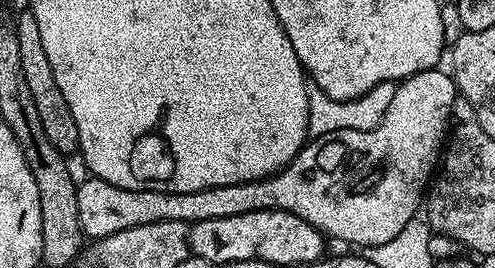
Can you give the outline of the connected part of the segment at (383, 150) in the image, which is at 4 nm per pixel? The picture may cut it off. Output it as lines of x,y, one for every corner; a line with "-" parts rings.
430,69
428,71
420,71
410,76
408,79
401,81
394,90
391,105
388,106
387,113
381,122
370,131
358,130
342,130
333,131
332,134
326,134
311,139
303,145
301,151
298,152
296,158
292,160
281,171
274,173
272,176
266,176
264,179
253,180
248,183
233,183
232,186
210,187
202,191
192,192
166,192
166,191
134,191
124,190
123,187
112,186
111,183
104,182
103,179
90,177
88,182
78,185
77,190
77,206
79,207
80,226
83,235
90,240
95,240
100,237
108,237
109,234
119,233
120,230
131,229
132,226
146,226
153,222
160,221
184,221
187,224
196,221
208,221
212,218
234,217
236,214
254,213
256,210
262,209
280,209
282,212
296,214
297,217
303,218
309,225
316,228
326,235
329,239
336,238
348,244
356,244
360,248
374,247
376,245
384,245
389,239
396,238
398,234
417,215
417,208
421,207
423,198
425,197
429,182
435,173
437,164
439,163
444,141
448,132
448,125
453,115
454,102
457,100
457,88
454,84
453,77
443,69

